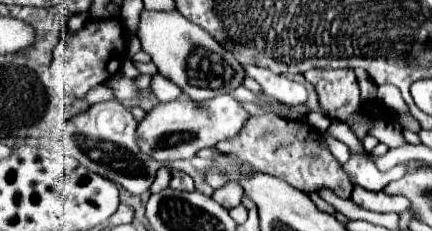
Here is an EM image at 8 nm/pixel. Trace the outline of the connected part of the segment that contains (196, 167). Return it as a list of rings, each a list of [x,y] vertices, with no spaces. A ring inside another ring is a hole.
[[[194,156],[191,159],[186,160],[175,160],[170,161],[166,164],[166,168],[173,171],[183,171],[194,179],[196,190],[206,196],[212,194],[212,188],[205,185],[204,183],[204,173],[206,169],[209,169],[212,166],[212,160],[202,159],[197,156]]]

